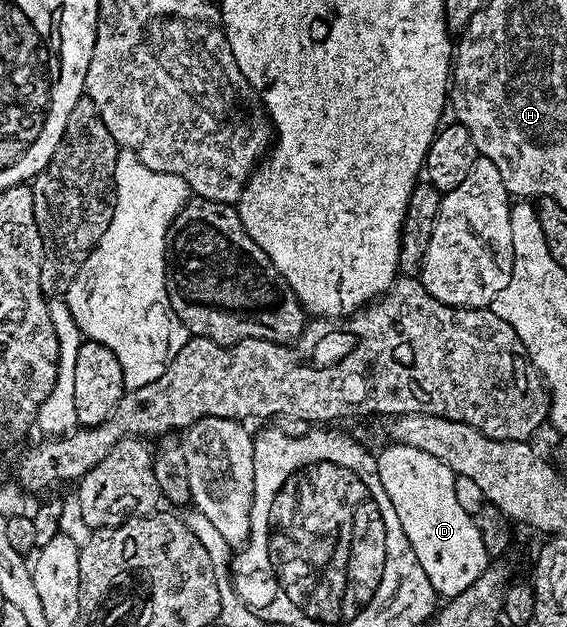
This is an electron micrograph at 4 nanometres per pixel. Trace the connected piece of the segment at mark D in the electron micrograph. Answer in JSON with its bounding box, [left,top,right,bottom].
[377,442,488,599]

